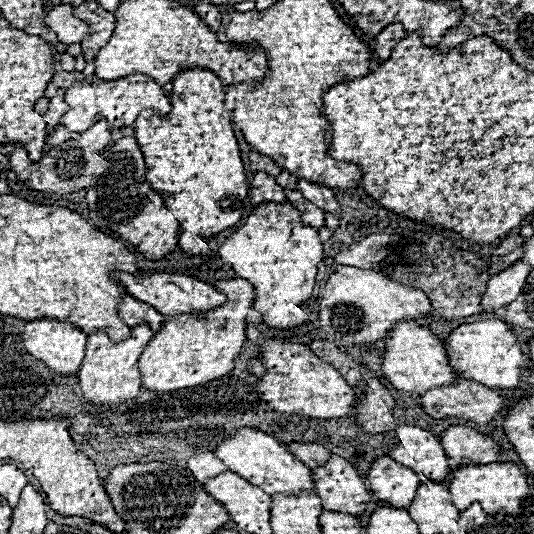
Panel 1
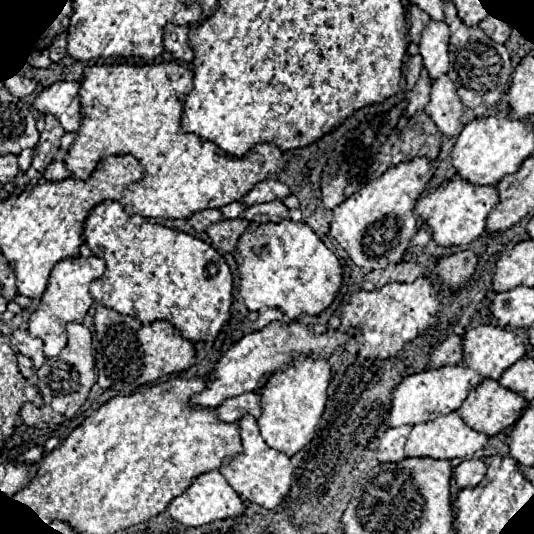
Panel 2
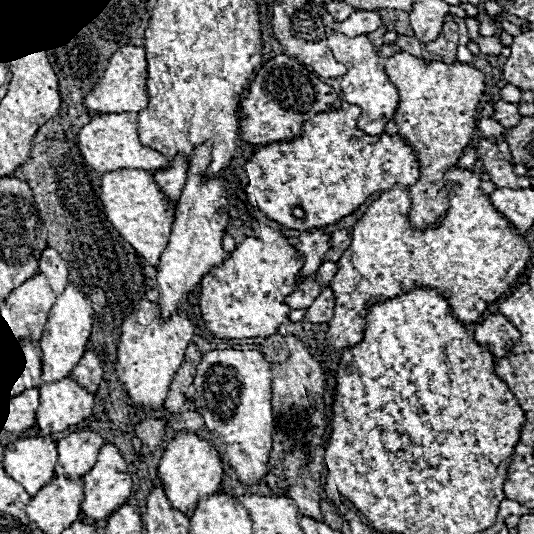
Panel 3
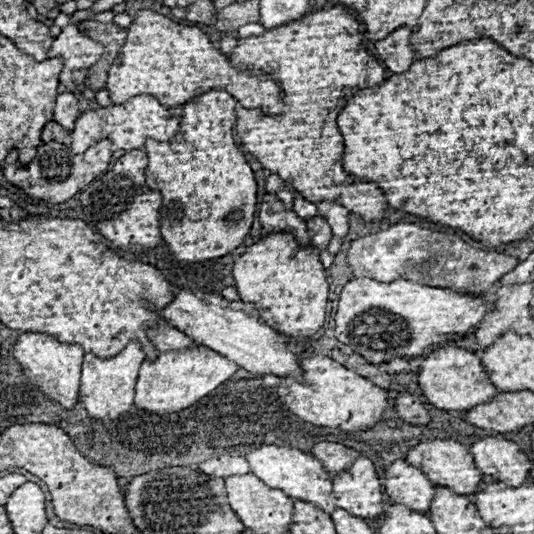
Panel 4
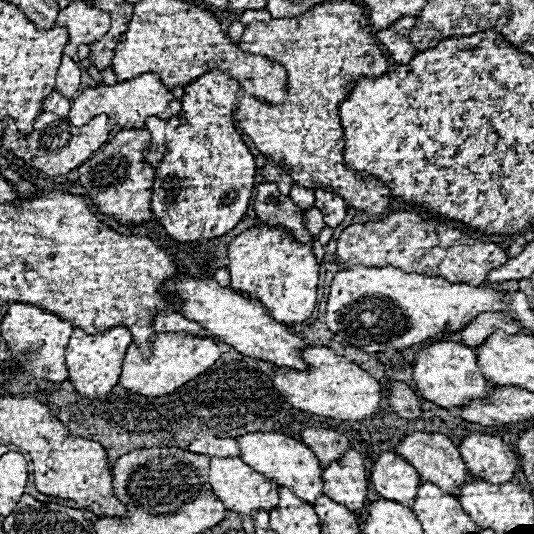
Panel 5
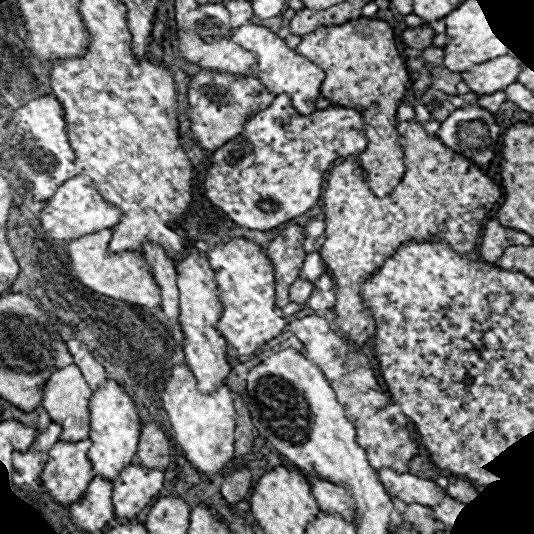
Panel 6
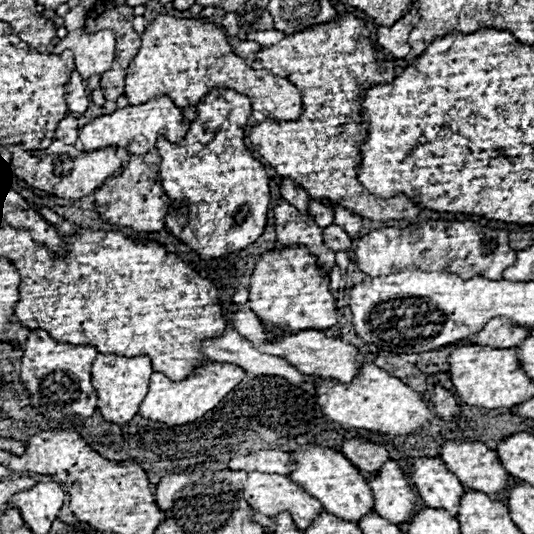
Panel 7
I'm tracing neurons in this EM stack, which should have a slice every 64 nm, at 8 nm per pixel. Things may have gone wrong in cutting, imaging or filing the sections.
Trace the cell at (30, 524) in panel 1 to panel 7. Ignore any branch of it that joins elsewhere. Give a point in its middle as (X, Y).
(41, 506)

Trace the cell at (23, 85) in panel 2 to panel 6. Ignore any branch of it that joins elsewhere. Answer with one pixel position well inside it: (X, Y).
(491, 103)

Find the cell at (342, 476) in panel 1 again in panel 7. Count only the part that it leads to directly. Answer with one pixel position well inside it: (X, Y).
(394, 500)

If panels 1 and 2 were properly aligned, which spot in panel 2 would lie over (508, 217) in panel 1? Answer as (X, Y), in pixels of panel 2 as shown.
(389, 55)

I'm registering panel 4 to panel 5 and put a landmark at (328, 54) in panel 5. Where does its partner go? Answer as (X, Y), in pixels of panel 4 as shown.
(325, 68)

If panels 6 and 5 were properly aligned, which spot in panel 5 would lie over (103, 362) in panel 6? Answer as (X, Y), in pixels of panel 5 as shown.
(232, 433)

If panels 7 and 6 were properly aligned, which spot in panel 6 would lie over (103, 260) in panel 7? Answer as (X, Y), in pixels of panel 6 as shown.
(151, 115)

